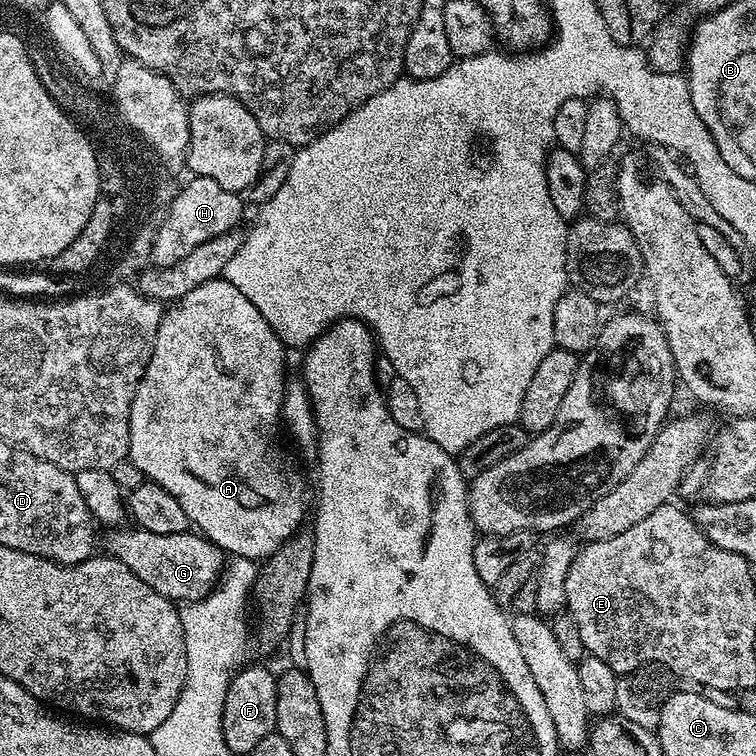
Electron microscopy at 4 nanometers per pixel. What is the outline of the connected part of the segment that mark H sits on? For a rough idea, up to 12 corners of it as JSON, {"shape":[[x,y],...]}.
{"shape":[[192,176],[155,247],[158,268],[237,227],[246,204]]}

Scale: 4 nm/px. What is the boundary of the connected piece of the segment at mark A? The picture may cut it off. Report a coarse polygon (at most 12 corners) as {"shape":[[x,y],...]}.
{"shape":[[217,278],[160,317],[127,459],[267,561],[310,496],[286,345]]}

